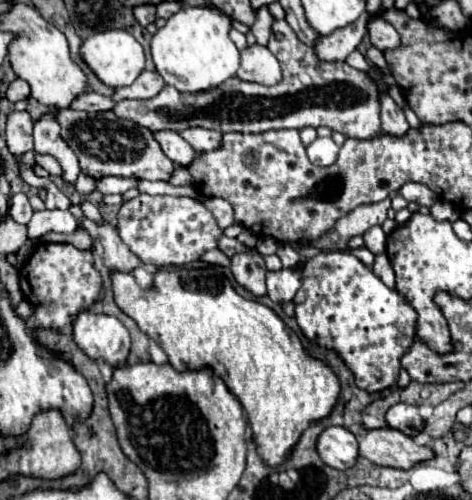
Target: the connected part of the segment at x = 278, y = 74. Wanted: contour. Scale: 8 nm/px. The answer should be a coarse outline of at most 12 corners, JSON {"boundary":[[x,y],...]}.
{"boundary":[[264,45],[242,51],[240,81],[276,85],[282,69]]}

